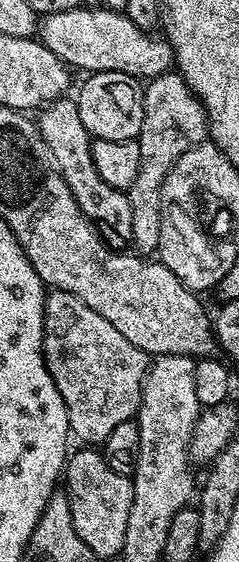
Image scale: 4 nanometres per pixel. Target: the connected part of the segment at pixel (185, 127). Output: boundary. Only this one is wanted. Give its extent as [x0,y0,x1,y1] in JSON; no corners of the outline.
[125,72,209,256]

